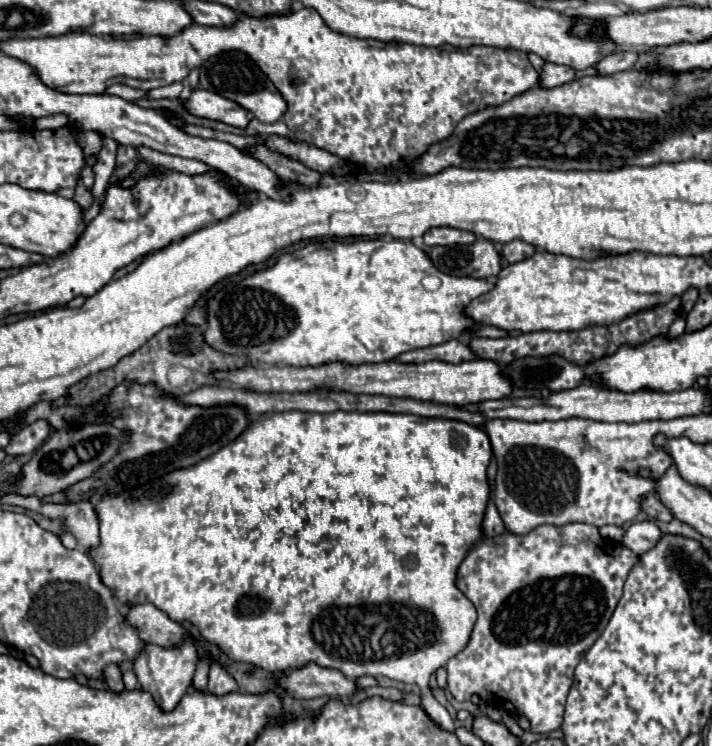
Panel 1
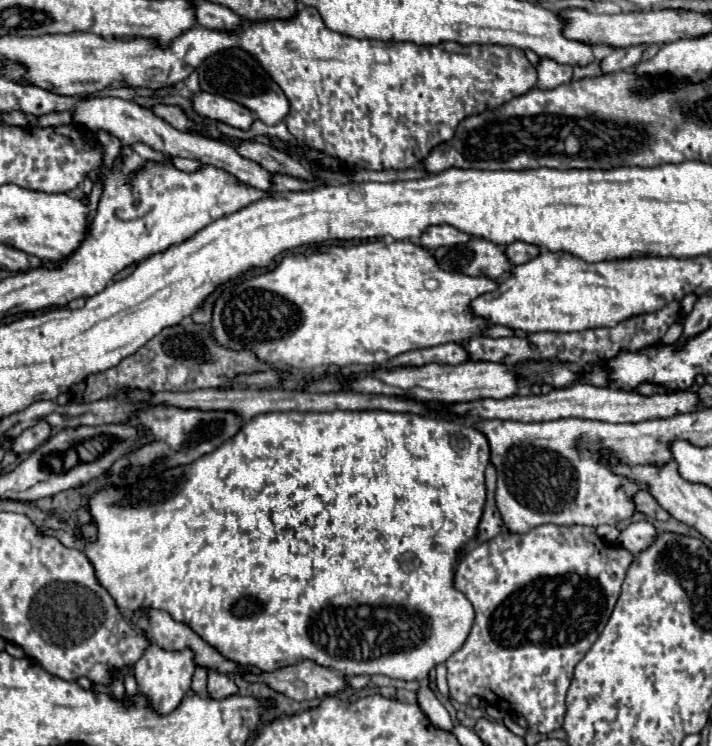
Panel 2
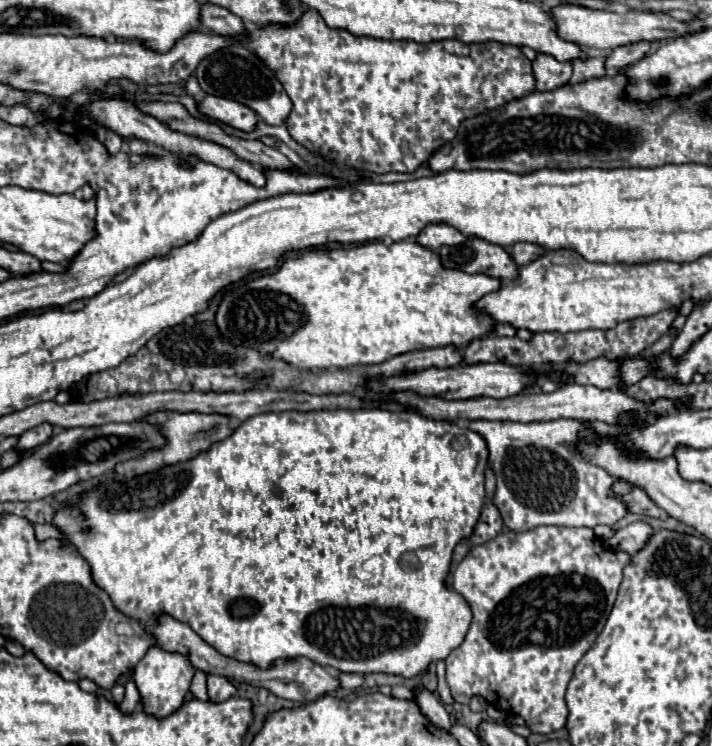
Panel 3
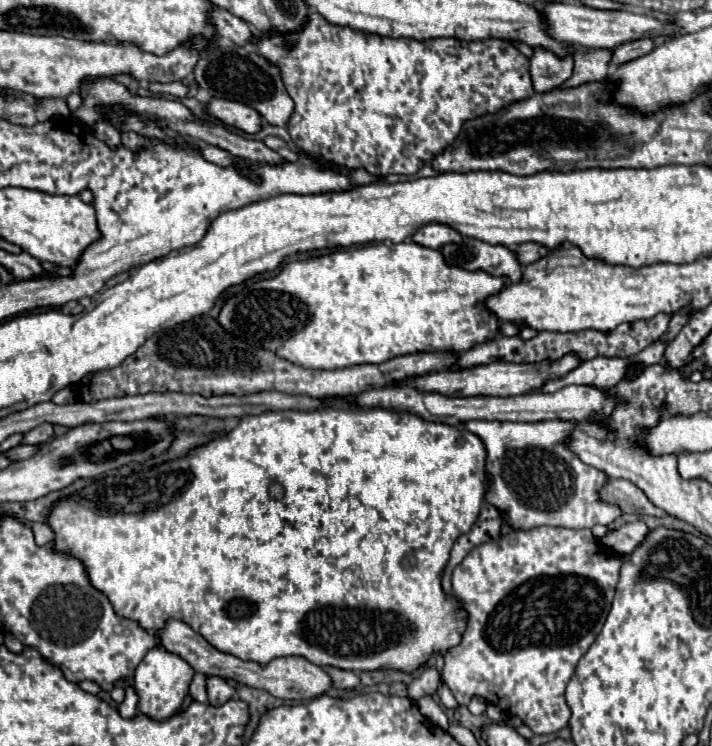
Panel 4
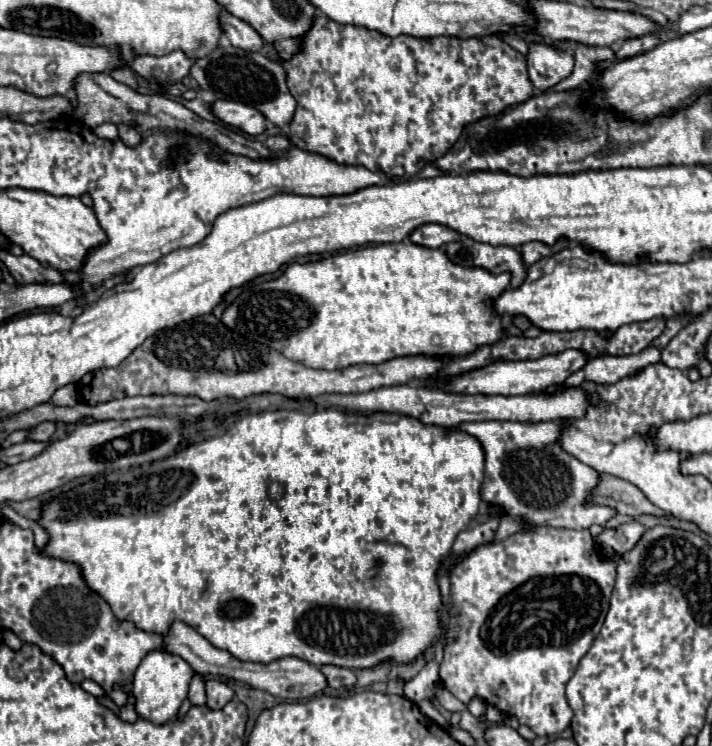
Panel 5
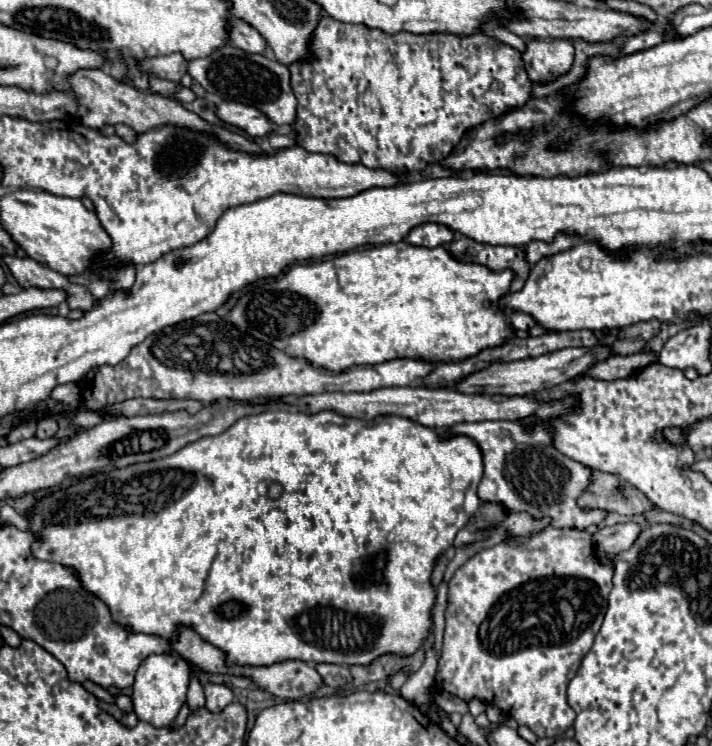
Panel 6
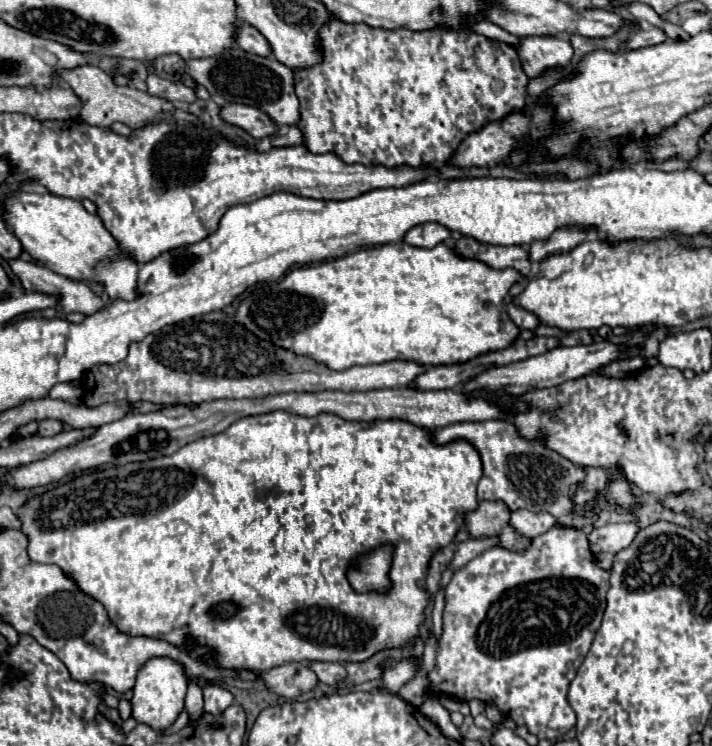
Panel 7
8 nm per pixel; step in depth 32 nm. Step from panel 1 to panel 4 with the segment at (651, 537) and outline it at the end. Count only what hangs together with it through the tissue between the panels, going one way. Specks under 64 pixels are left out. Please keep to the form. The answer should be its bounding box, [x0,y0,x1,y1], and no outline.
[600,522,650,554]

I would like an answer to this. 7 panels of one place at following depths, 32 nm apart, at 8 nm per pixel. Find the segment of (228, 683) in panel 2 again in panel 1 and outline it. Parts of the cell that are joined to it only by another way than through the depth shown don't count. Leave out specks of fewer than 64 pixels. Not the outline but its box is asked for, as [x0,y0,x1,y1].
[208,662,238,696]

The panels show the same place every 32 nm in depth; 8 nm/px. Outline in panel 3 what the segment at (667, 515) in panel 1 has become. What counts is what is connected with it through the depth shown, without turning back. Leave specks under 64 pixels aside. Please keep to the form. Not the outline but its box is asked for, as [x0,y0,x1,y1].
[614,482,666,520]

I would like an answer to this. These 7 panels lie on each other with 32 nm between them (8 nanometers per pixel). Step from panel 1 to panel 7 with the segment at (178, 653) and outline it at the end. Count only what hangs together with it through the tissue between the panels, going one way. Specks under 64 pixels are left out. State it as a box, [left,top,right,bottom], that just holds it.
[132,658,188,730]

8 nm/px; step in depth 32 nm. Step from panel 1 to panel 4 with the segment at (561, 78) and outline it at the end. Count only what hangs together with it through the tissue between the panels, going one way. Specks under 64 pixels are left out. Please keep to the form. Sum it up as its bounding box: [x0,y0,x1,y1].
[530,48,574,92]

